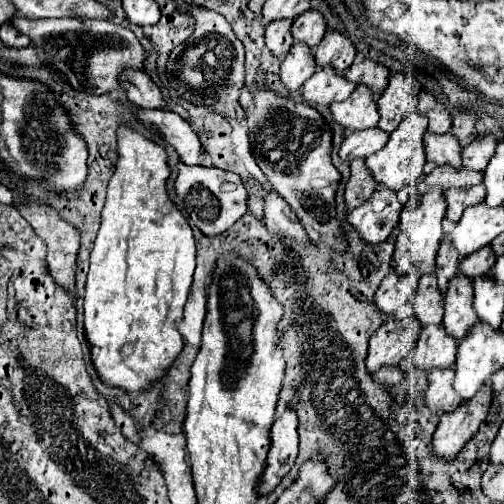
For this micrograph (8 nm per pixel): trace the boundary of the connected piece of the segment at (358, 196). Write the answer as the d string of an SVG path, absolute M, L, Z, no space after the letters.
M353 160L351 164L351 178L345 186L345 202L347 208L353 210L365 202L365 198L371 196L371 192L377 188L377 182L373 180L371 172L365 166L365 160Z

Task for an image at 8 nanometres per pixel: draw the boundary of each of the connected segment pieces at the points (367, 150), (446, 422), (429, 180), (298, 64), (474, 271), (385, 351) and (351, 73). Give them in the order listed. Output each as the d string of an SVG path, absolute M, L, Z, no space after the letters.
M379 126L365 128L365 130L355 130L345 136L345 142L339 150L339 156L347 162L353 158L367 158L369 154L381 150L389 140L389 132L381 130Z
M485 384L473 398L465 400L453 412L443 414L437 432L433 436L435 454L443 458L459 454L463 444L471 440L479 424L485 420L491 402L493 402L493 390L489 384Z
M437 166L431 174L427 174L423 178L423 186L441 186L443 190L453 188L453 186L471 186L471 184L481 184L483 182L483 172L475 172L475 170L467 170L467 168L449 168L445 166Z
M293 42L285 60L281 62L281 80L287 90L301 90L303 82L315 72L315 56L305 42Z
M485 246L485 248L481 248L481 250L469 254L469 256L459 264L459 270L465 272L467 276L471 276L471 278L477 278L477 276L481 276L481 274L487 274L487 272L493 268L495 260L497 260L497 256L495 256L493 248L491 248L491 246Z
M417 316L389 318L379 330L371 334L367 370L373 374L383 364L397 366L403 362L415 348L421 332L421 322Z
M363 60L359 64L351 64L345 70L347 80L355 80L357 84L365 84L375 94L381 94L387 88L389 76L391 76L391 72L383 64L373 62L373 60Z

